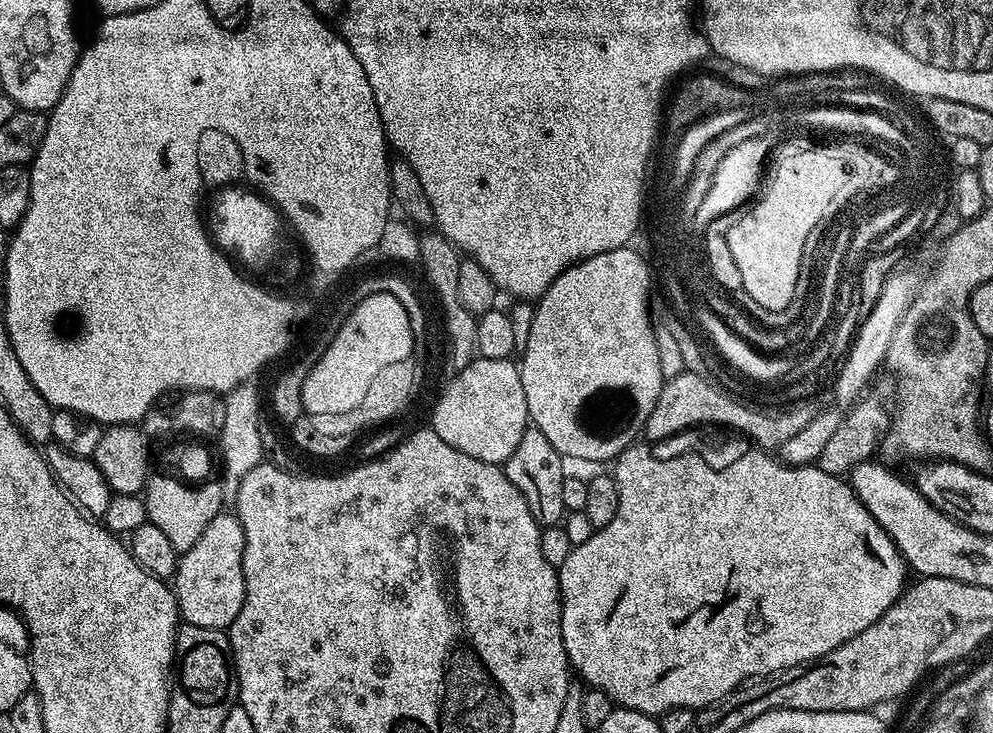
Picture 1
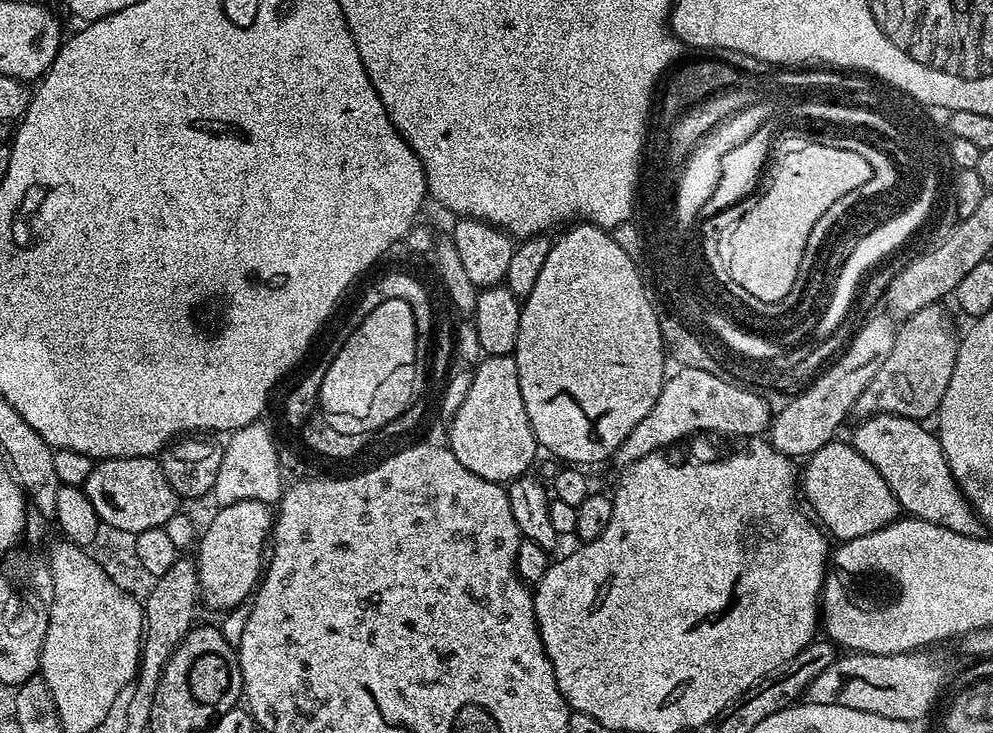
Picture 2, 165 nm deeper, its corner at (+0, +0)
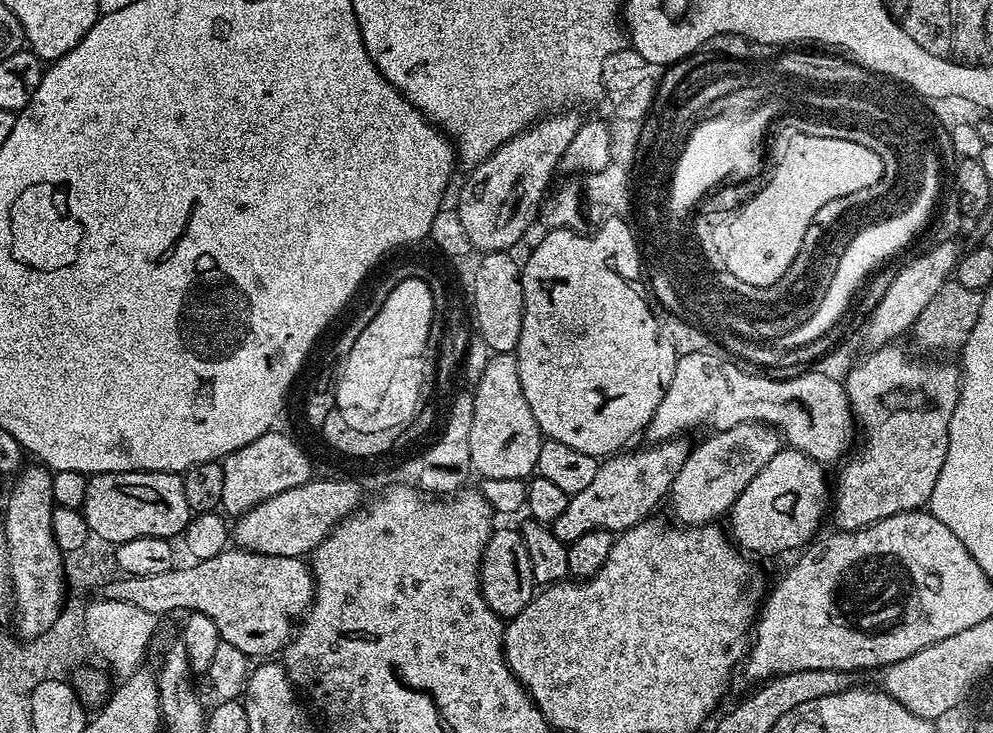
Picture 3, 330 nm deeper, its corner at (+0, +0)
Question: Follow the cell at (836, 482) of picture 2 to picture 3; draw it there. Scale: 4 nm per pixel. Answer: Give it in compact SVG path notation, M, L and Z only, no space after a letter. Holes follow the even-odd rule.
M781 447L780 452L774 454L774 458L770 458L770 462L766 462L766 466L754 474L754 478L750 478L750 486L746 486L746 490L742 490L732 504L730 535L736 547L753 557L776 556L779 552L795 553L817 539L821 531L820 523L826 520L830 512L830 480L824 477L824 472L825 465L802 454L797 448Z

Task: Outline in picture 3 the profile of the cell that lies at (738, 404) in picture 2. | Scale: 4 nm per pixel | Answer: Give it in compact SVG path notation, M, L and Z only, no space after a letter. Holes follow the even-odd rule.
M687 439L662 440L649 443L649 448L640 448L637 452L621 450L601 463L598 474L590 481L586 490L578 490L578 494L568 497L566 510L558 514L558 518L550 525L552 532L564 541L573 544L582 534L590 530L606 530L619 534L649 519L652 512L660 504L660 499L667 497L672 491L674 478L678 478L678 470L686 462L690 451Z

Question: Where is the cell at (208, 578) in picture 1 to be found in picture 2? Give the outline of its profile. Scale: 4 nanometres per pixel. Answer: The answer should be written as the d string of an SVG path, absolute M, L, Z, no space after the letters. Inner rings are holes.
M262 501L234 502L215 510L212 521L199 533L197 552L194 552L200 596L212 608L236 608L255 593L262 579L274 512Z

